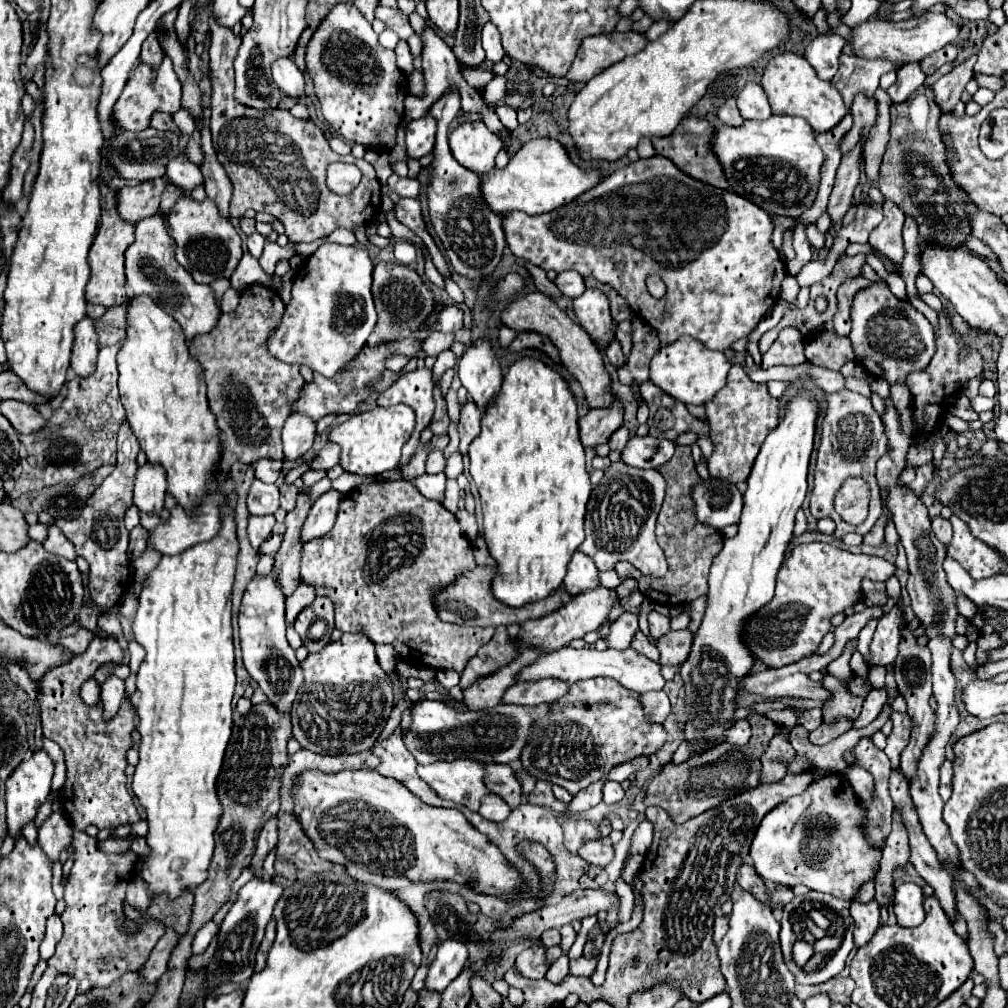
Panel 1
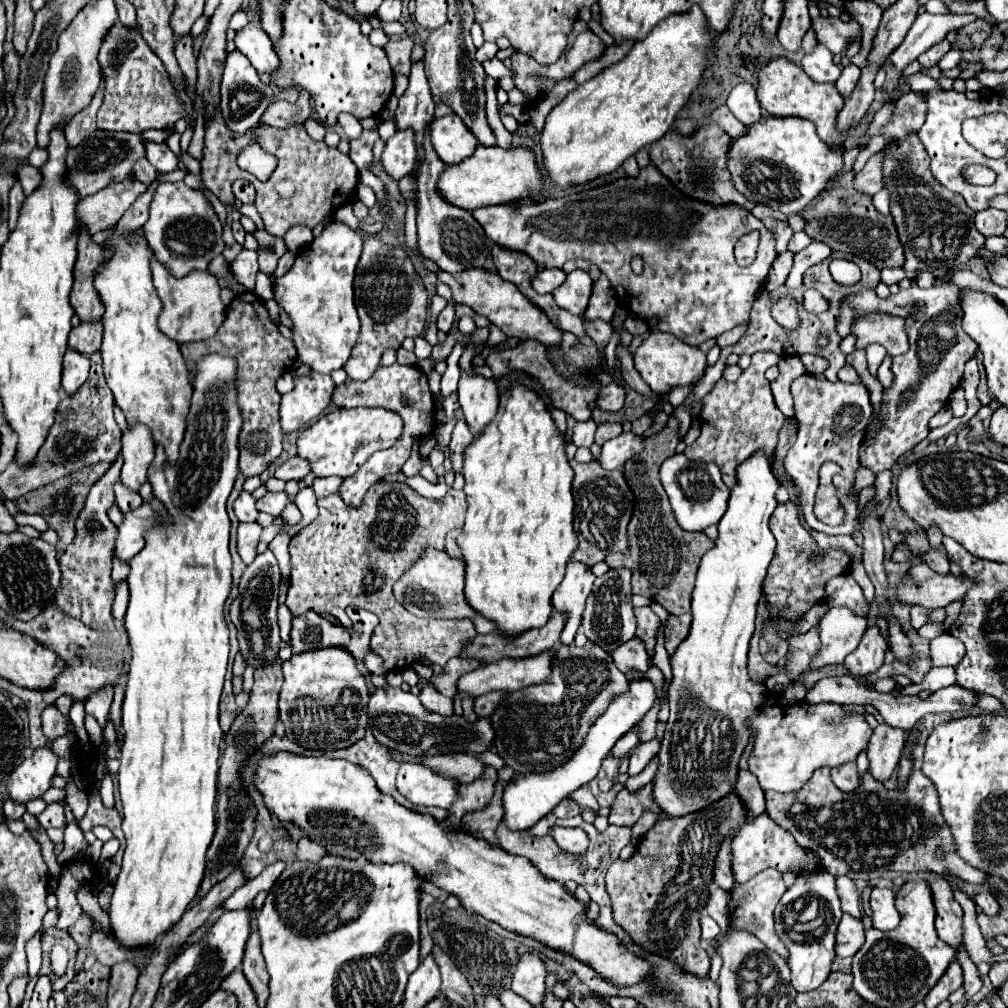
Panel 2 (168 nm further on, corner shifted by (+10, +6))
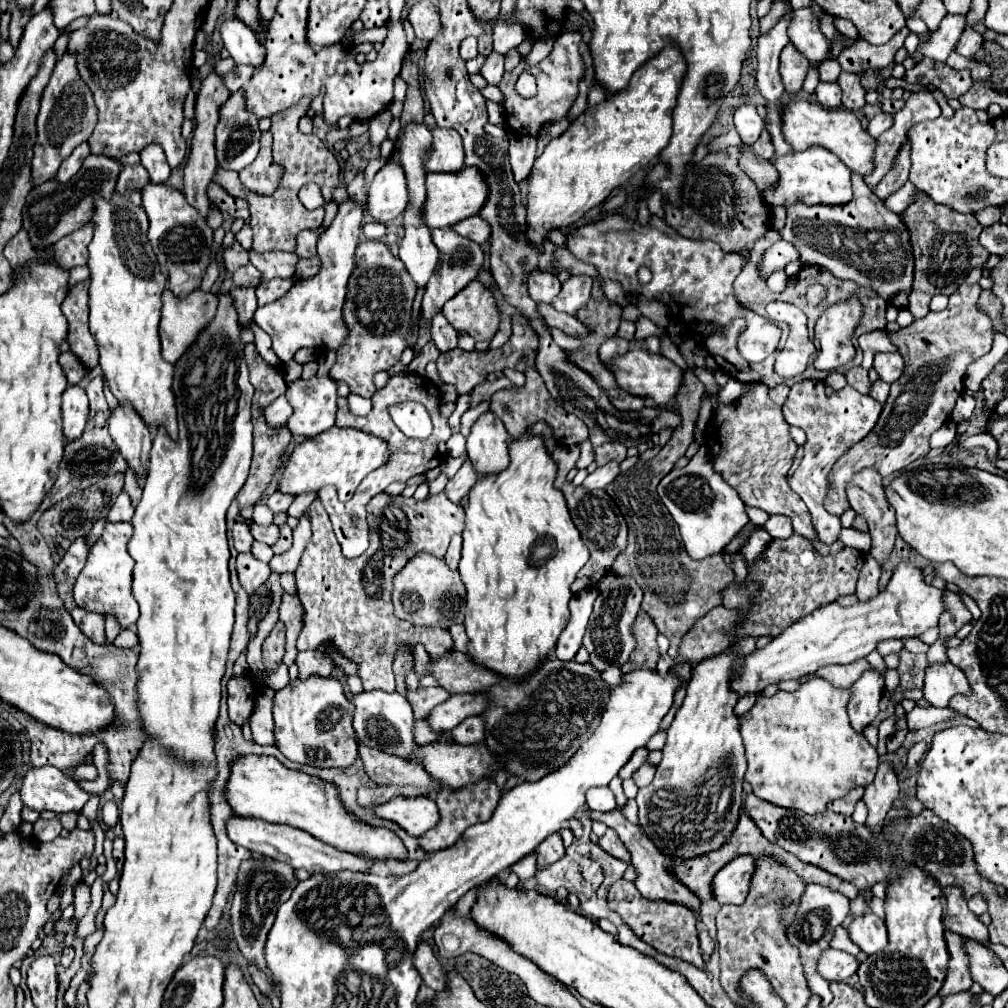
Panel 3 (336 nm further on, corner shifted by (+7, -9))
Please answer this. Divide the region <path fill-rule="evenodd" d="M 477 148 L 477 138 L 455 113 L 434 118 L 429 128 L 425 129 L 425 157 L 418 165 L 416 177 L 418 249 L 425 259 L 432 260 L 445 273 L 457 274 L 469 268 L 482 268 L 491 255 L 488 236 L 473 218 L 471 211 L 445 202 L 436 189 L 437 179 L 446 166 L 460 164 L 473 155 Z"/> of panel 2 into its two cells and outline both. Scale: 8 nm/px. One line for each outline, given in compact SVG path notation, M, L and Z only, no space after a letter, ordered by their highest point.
M455 113L434 118L429 124L433 151L446 166L460 164L478 148L478 140Z
M429 128L425 129L424 151L425 157L418 165L416 177L418 249L425 259L432 260L445 273L457 274L469 268L482 268L491 255L488 236L471 211L445 202L444 197L437 192L437 179L445 171L446 165L433 151Z

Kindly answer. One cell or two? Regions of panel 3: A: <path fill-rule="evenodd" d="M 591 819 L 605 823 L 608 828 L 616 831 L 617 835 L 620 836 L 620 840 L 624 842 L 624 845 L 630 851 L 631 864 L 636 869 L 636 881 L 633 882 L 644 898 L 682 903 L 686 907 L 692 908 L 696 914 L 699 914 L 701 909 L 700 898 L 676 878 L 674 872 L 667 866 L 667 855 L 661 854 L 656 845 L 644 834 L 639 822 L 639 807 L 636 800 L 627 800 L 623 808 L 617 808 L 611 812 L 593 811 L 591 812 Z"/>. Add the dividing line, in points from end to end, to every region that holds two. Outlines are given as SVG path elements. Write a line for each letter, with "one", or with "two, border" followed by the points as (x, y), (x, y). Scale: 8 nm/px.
A: two, border (619, 808), (619, 812), (641, 830)

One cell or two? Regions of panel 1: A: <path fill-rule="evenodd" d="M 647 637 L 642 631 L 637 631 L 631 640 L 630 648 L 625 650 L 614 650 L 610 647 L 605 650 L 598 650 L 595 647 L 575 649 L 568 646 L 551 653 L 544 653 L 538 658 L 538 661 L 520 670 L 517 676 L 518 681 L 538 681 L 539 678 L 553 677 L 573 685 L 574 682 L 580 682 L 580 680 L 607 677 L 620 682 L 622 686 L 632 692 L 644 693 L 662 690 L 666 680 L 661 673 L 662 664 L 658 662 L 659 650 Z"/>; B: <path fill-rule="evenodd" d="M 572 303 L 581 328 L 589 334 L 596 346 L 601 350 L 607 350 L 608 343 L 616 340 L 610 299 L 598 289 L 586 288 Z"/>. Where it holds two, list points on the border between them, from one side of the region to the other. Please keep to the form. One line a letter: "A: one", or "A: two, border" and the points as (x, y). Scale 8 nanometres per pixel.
A: two, border (630, 648), (644, 655), (657, 661)
B: one

